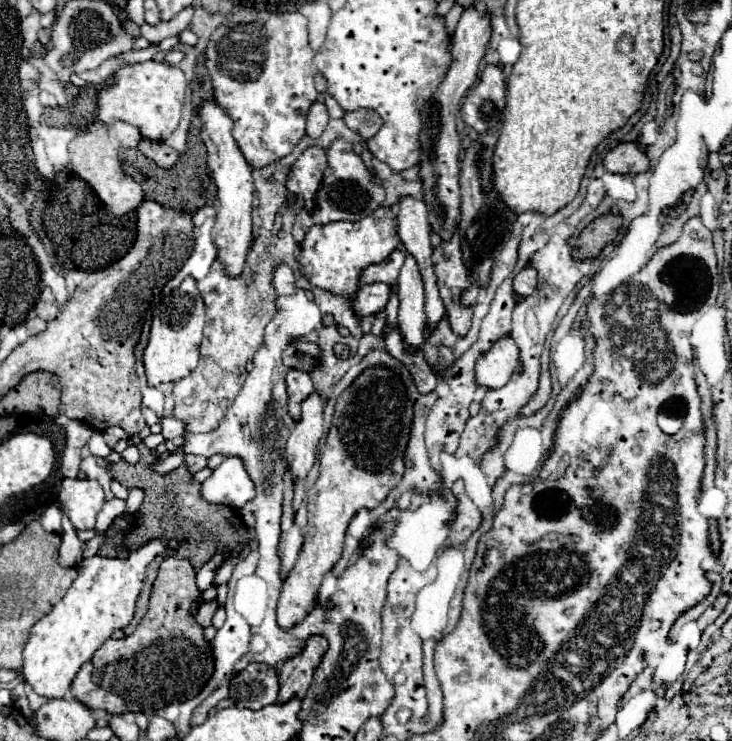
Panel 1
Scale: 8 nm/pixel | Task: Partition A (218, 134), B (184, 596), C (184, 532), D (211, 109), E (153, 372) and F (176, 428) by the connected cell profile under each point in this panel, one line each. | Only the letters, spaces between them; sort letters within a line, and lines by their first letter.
A D
B
C
E
F

